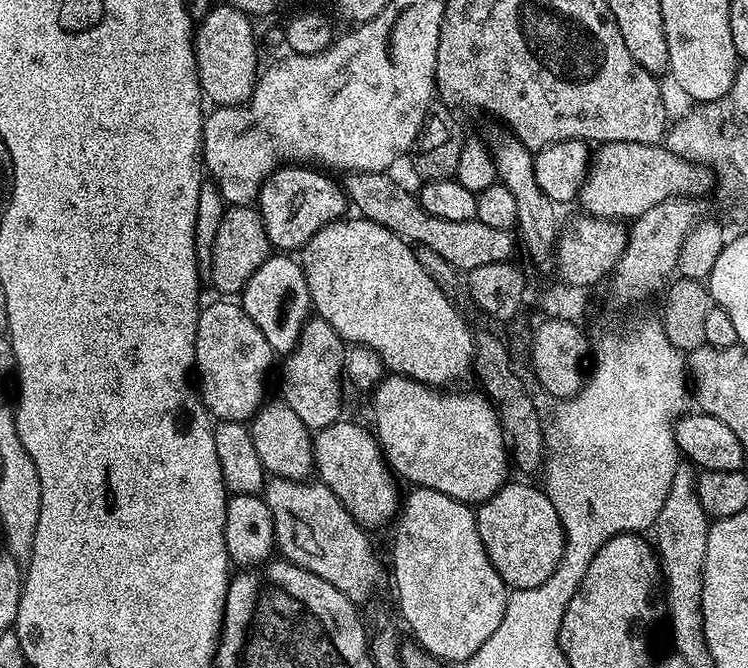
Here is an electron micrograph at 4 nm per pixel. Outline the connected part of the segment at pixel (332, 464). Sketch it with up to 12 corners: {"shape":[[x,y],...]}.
{"shape":[[347,418],[312,437],[318,480],[361,528],[402,492],[379,440]]}

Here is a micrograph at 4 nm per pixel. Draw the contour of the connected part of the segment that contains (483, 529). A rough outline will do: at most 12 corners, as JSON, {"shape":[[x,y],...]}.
{"shape":[[505,482],[475,509],[509,589],[542,586],[564,557],[543,487]]}

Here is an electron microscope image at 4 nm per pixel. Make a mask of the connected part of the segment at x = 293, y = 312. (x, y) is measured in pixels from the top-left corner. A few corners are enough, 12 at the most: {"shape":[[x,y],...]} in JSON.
{"shape":[[269,255],[242,307],[273,353],[293,352],[312,308],[303,267]]}

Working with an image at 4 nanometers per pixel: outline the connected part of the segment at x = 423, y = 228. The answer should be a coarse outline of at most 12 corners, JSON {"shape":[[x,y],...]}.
{"shape":[[349,172],[363,219],[461,273],[513,259],[509,229],[434,218],[388,172]]}

